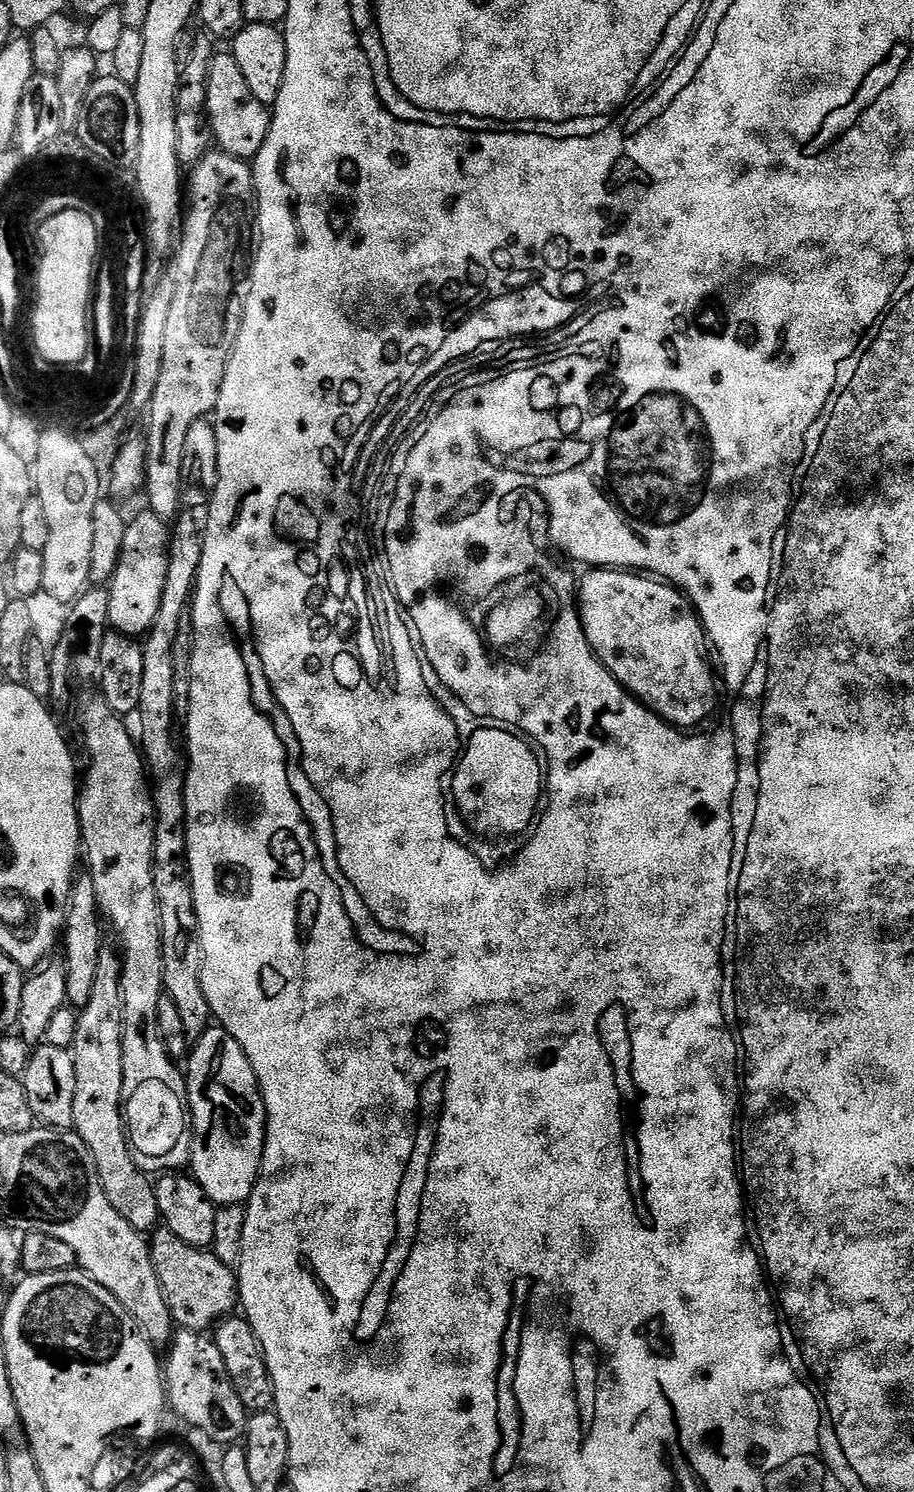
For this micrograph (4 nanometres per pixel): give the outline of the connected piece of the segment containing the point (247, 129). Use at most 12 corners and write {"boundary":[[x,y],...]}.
{"boundary":[[231,54],[209,66],[206,124],[239,160],[262,150],[272,125]]}

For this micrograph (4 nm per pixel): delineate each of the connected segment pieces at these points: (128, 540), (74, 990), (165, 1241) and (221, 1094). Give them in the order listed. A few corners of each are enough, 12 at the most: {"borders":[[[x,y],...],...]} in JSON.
{"borders":[[[128,520],[108,588],[109,625],[151,632],[166,590],[169,521]],[[72,881],[62,933],[68,1004],[85,1008],[106,951],[98,894]],[[167,1230],[154,1268],[177,1325],[203,1333],[237,1311],[237,1273]],[[212,1026],[186,1063],[191,1175],[218,1206],[260,1177],[268,1112]]]}

